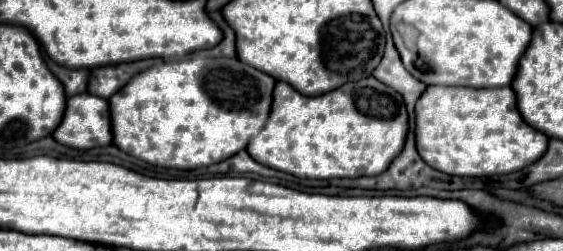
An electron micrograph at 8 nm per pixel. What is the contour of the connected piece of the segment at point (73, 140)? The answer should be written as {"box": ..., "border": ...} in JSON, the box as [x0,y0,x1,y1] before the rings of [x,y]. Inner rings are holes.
{"box":[53,93,113,149],"border":[[[89,93],[69,97],[63,121],[53,131],[53,139],[73,149],[111,145],[113,135],[109,101]]]}

